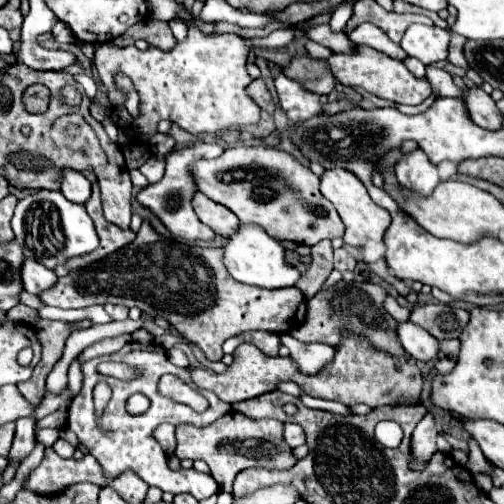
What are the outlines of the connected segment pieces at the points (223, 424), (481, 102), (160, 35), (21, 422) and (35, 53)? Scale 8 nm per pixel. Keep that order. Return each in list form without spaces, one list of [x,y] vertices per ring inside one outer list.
[[[227,412],[223,418],[215,420],[211,426],[177,426],[177,450],[179,460],[205,460],[211,468],[211,476],[221,490],[231,492],[235,476],[245,468],[267,468],[267,470],[287,470],[299,462],[289,444],[283,438],[283,424],[279,420],[251,420],[239,412]]]
[[[467,86],[467,90],[463,90],[463,100],[467,102],[471,120],[477,122],[481,128],[487,130],[501,128],[503,114],[497,110],[493,98],[481,90],[481,86]]]
[[[151,18],[143,24],[139,24],[139,26],[129,27],[125,34],[122,34],[119,38],[114,38],[113,42],[122,48],[133,45],[139,39],[145,40],[151,46],[165,50],[165,52],[175,46],[175,38],[171,34],[169,24],[163,22],[163,20],[151,20]]]
[[[19,418],[15,424],[17,424],[15,440],[13,440],[13,446],[9,450],[11,464],[25,460],[31,454],[31,450],[37,446],[37,440],[35,440],[35,420],[33,418]]]
[[[29,44],[25,48],[19,48],[17,60],[33,66],[35,70],[55,70],[55,68],[67,68],[71,64],[77,64],[77,56],[65,50],[45,50],[39,44]]]

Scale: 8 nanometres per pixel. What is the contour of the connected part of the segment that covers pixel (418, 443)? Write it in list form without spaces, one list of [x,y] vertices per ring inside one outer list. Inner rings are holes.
[[[427,412],[421,422],[417,424],[417,428],[413,430],[413,438],[411,438],[411,452],[413,452],[413,462],[411,466],[415,470],[419,470],[423,466],[423,462],[427,462],[435,452],[435,438],[437,438],[439,430],[435,424],[435,416],[431,412]]]

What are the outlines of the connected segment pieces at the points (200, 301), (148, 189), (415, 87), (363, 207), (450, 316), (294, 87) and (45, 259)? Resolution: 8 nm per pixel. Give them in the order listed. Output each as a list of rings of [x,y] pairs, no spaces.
[[[143,222],[137,238],[111,256],[93,266],[69,272],[65,278],[39,298],[47,306],[85,308],[93,304],[121,304],[139,308],[151,318],[167,318],[167,322],[191,344],[201,348],[209,362],[221,362],[221,344],[247,330],[265,330],[273,334],[289,334],[305,322],[307,298],[297,288],[263,290],[235,282],[223,266],[223,248],[201,248],[161,238]]]
[[[197,142],[193,146],[179,148],[179,150],[171,150],[165,156],[165,176],[155,184],[145,186],[137,194],[137,202],[141,206],[145,206],[147,210],[151,210],[173,236],[179,236],[179,238],[185,238],[185,240],[213,242],[217,234],[197,218],[197,214],[195,214],[195,210],[191,206],[191,200],[193,200],[193,196],[197,192],[195,178],[191,174],[191,166],[201,158],[217,158],[221,152],[223,152],[223,148],[219,148],[217,144],[201,144],[201,142]]]
[[[359,46],[355,54],[333,54],[329,58],[331,70],[335,78],[351,88],[363,88],[369,94],[375,94],[379,98],[387,98],[399,104],[421,104],[425,98],[431,96],[431,86],[425,78],[415,78],[407,72],[401,60],[393,60],[383,52],[377,52],[369,46]]]
[[[333,168],[333,170],[325,170],[325,174],[321,176],[321,192],[329,198],[329,202],[333,202],[335,210],[339,212],[343,224],[345,224],[345,244],[349,246],[365,246],[369,240],[383,240],[383,234],[391,222],[387,210],[383,210],[381,206],[377,206],[375,202],[371,202],[371,196],[367,194],[363,182],[347,172],[347,170],[339,170],[339,168]]]
[[[425,304],[415,306],[409,320],[417,322],[437,340],[459,338],[465,324],[469,322],[469,312],[463,308],[453,308],[449,304]]]
[[[283,74],[275,78],[279,104],[291,122],[303,122],[321,112],[321,96],[307,90],[299,80],[291,80]]]
[[[39,190],[19,200],[11,226],[15,232],[15,240],[23,248],[25,258],[37,260],[51,270],[61,262],[89,254],[99,246],[97,232],[93,228],[91,218],[85,212],[85,206],[69,202],[61,192],[55,190]]]

